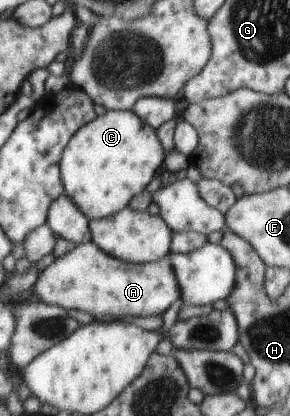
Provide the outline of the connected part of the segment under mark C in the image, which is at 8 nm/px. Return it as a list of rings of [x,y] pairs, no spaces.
[[[106,110],[71,137],[63,161],[59,160],[58,169],[63,169],[63,194],[78,206],[88,221],[113,216],[151,181],[161,161],[163,153],[152,127],[145,125],[131,110]]]

